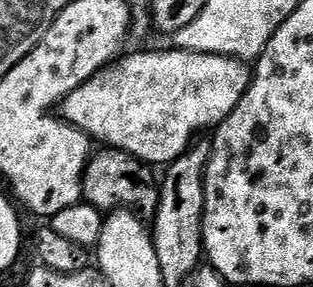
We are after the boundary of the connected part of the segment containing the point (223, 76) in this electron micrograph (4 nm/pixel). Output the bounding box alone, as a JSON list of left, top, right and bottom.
[61,48,251,164]

